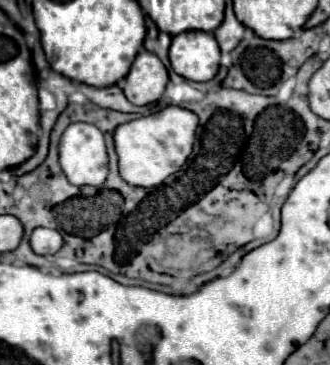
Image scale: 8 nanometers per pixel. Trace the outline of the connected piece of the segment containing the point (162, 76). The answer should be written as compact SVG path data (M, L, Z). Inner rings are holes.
M143 49L135 57L129 75L121 83L121 89L133 105L149 105L159 101L167 81L169 77L165 65L157 55Z

